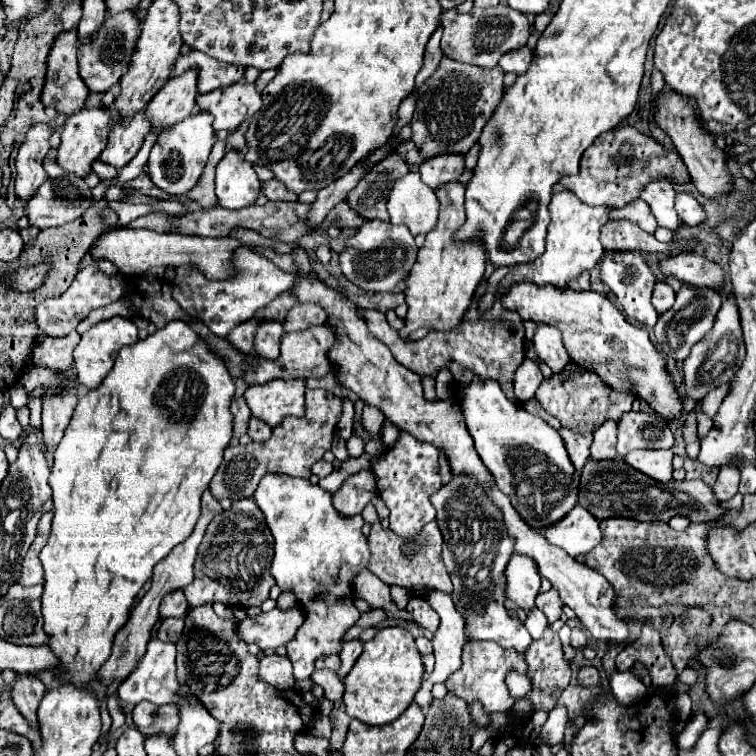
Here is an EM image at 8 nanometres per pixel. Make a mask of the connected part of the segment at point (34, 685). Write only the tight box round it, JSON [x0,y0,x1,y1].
[12,676,46,732]

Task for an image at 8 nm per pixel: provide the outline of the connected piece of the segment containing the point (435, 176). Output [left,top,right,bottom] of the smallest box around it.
[418,156,464,188]

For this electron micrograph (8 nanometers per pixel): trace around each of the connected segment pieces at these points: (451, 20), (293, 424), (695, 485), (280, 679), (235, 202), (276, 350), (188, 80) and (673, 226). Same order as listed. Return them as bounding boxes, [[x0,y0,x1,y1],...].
[[442,4,530,68],[210,388,342,500],[578,458,724,522],[260,654,294,690],[216,150,260,208],[256,320,284,360],[146,68,198,128],[640,176,682,232]]

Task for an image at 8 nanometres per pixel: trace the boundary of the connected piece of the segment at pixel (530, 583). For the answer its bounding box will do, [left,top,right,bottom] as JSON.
[506,554,540,612]

